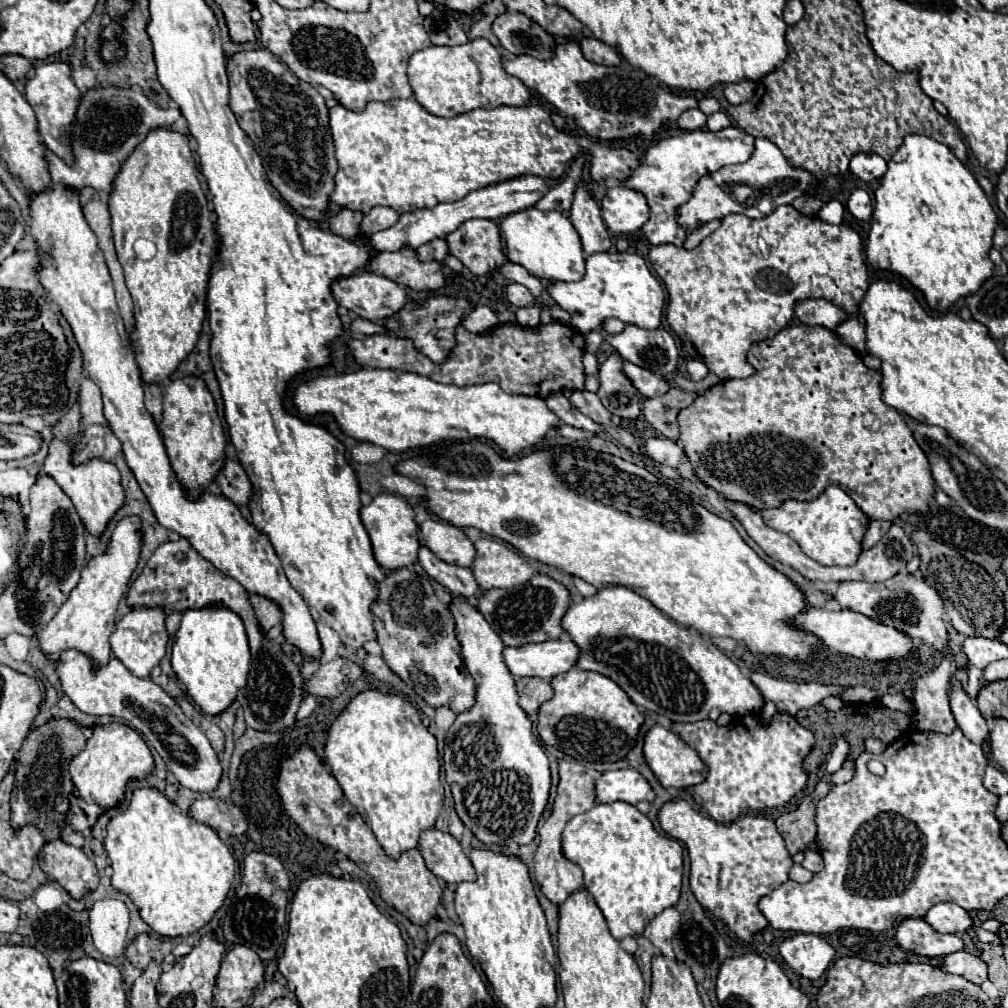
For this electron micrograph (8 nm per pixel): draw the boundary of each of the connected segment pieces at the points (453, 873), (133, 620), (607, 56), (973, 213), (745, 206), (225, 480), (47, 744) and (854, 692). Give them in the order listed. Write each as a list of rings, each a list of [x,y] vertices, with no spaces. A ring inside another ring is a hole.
[[[425,829],[419,839],[419,851],[429,871],[449,885],[475,881],[477,873],[461,849],[461,843],[439,829]]]
[[[131,609],[119,623],[115,633],[109,639],[111,655],[119,659],[135,677],[149,677],[153,667],[159,665],[159,661],[165,655],[169,635],[165,629],[165,611],[161,609]]]
[[[581,39],[579,41],[581,53],[587,61],[591,63],[599,63],[599,65],[609,65],[609,67],[617,67],[621,63],[619,55],[613,51],[613,47],[601,43],[599,39]]]
[[[907,135],[889,161],[887,173],[875,191],[875,209],[865,251],[875,269],[887,269],[903,275],[925,295],[931,309],[945,311],[957,299],[975,293],[981,283],[993,275],[989,249],[993,245],[995,227],[997,215],[987,195],[951,149],[925,135]]]
[[[755,139],[755,153],[751,155],[749,161],[739,165],[729,165],[719,169],[713,175],[701,177],[693,197],[677,209],[677,221],[687,231],[693,231],[707,221],[723,219],[729,213],[743,213],[751,219],[759,219],[773,213],[781,205],[791,205],[793,199],[813,191],[817,183],[819,181],[815,179],[813,173],[791,165],[783,157],[779,147],[773,145],[769,139]],[[759,201],[761,201],[761,207],[759,207]],[[763,201],[767,201],[765,209],[763,209]]]
[[[227,459],[225,467],[221,469],[215,481],[217,481],[217,487],[221,489],[221,495],[231,499],[237,507],[249,505],[253,497],[253,487],[249,483],[249,477],[245,475],[245,469],[237,461]]]
[[[51,719],[39,729],[33,729],[19,751],[19,761],[15,767],[15,785],[11,793],[11,827],[21,829],[25,825],[35,825],[45,843],[59,839],[65,825],[67,811],[71,807],[73,781],[69,775],[71,759],[85,747],[85,737],[81,727],[69,719]]]
[[[857,685],[857,687],[847,687],[847,689],[843,689],[843,691],[839,693],[839,699],[841,699],[843,703],[859,703],[859,701],[869,703],[869,701],[877,699],[877,693],[871,691],[869,687]]]

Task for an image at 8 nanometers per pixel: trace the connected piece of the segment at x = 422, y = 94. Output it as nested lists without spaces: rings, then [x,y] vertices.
[[[473,39],[455,47],[431,45],[421,49],[409,57],[407,77],[415,101],[437,117],[455,117],[479,107],[519,107],[529,103],[529,89],[501,67],[501,55],[487,39]]]

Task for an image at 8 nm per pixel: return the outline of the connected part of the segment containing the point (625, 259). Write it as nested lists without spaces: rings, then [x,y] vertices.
[[[605,251],[589,255],[585,259],[585,265],[587,271],[581,281],[553,281],[547,289],[549,297],[571,315],[573,329],[585,335],[609,317],[617,317],[623,323],[631,323],[645,329],[657,329],[661,325],[665,293],[661,283],[651,275],[643,257],[629,251]]]

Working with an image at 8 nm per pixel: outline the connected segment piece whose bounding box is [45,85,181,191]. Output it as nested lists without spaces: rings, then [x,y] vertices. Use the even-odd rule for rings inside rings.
[[[115,85],[93,87],[81,97],[81,103],[77,107],[75,127],[71,135],[71,153],[75,157],[73,165],[65,163],[61,157],[45,149],[51,181],[63,183],[77,191],[83,187],[93,187],[95,191],[109,191],[121,163],[147,137],[147,133],[157,127],[169,127],[179,117],[181,113],[177,109],[157,107],[141,89]]]

